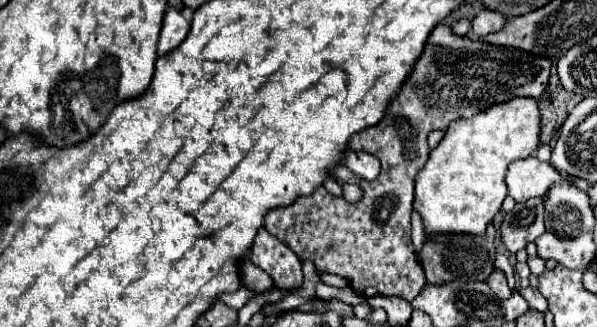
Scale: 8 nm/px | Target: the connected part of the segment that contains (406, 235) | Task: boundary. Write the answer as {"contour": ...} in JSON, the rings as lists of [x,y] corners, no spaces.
{"contour":[[[437,25],[425,47],[413,65],[409,77],[405,79],[397,97],[387,105],[383,119],[351,135],[347,149],[365,149],[371,155],[377,155],[381,161],[381,173],[375,181],[361,181],[363,199],[359,203],[347,203],[341,197],[333,197],[325,189],[317,189],[307,197],[297,197],[289,207],[271,209],[265,215],[265,229],[285,243],[299,261],[313,261],[319,273],[335,273],[349,281],[349,287],[361,297],[387,295],[413,301],[417,293],[425,287],[423,267],[415,259],[415,249],[411,243],[411,209],[413,209],[413,179],[427,161],[429,145],[427,135],[435,129],[447,129],[451,121],[461,117],[473,117],[475,113],[487,109],[489,105],[509,101],[513,97],[533,97],[539,99],[549,83],[551,61],[543,57],[533,57],[529,53],[517,53],[515,49],[485,45],[481,41],[471,41],[451,33],[449,25]]]}

